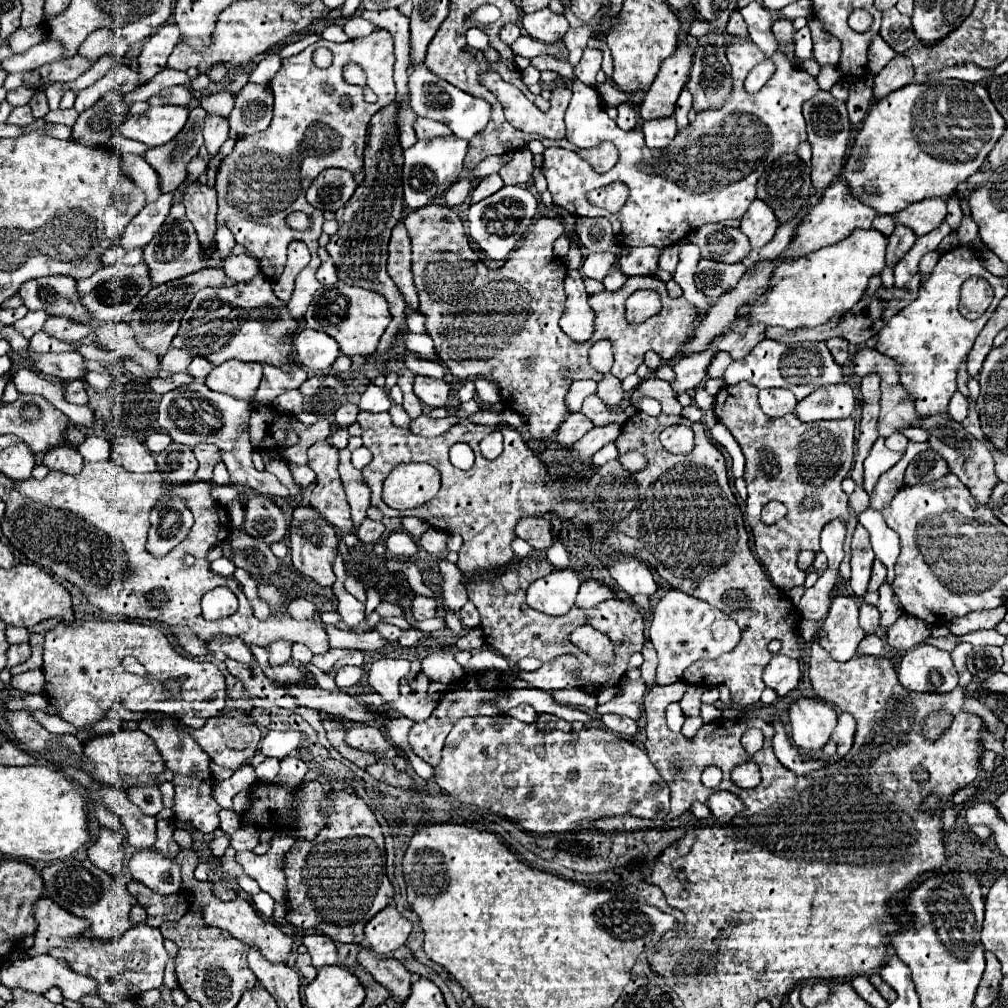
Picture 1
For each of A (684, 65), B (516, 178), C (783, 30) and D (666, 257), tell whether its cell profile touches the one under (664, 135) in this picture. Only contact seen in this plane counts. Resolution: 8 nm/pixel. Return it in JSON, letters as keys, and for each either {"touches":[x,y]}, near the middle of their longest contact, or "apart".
{"A":{"touches":[657,118]},"B":"apart","C":"apart","D":"apart"}

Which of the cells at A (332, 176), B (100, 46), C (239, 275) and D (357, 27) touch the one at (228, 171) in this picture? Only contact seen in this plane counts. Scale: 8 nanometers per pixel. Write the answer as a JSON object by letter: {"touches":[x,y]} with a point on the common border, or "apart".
{"A":{"touches":[315,178]},"B":"apart","C":{"touches":[258,262]},"D":{"touches":[362,36]}}

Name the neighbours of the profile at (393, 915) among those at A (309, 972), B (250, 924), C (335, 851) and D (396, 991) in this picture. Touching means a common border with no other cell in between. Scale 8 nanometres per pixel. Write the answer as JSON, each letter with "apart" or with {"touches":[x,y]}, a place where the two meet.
{"A":"apart","B":"apart","C":{"touches":[372,918]},"D":{"touches":[375,952]}}

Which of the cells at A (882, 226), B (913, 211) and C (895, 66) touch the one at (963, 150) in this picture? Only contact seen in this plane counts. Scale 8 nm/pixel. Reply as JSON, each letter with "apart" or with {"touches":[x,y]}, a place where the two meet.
{"A":{"touches":[885,214]},"B":{"touches":[918,201]},"C":{"touches":[893,92]}}

